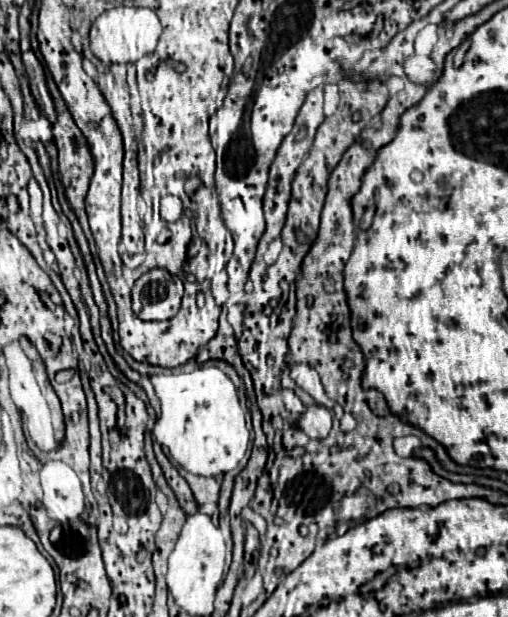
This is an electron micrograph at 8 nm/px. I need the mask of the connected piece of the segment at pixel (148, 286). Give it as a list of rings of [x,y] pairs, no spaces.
[[[163,268],[145,272],[133,286],[133,312],[141,320],[169,320],[181,308],[183,282]]]

